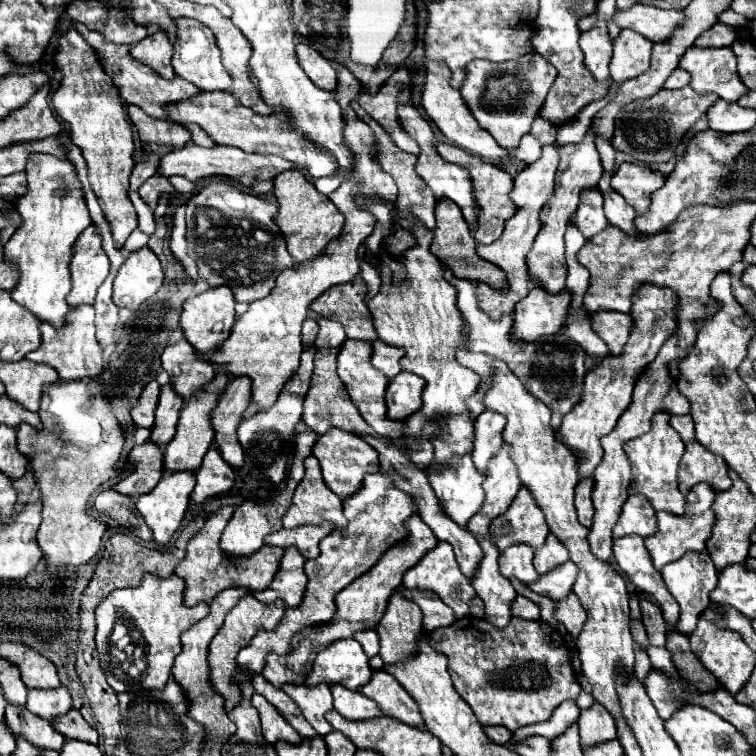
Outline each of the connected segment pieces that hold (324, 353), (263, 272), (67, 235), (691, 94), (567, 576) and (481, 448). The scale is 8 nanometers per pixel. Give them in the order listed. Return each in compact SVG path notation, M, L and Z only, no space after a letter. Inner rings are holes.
M313 313L313 319L319 323L317 341L315 341L315 373L312 375L311 387L309 387L305 403L303 403L303 423L311 431L315 431L317 435L323 435L331 427L339 427L339 429L351 431L351 433L363 433L365 431L369 435L375 435L371 431L371 427L365 423L365 419L361 417L359 409L349 399L349 395L345 391L345 385L341 383L341 379L339 379L337 371L335 371L335 367L337 367L337 355L341 343L345 341L343 325L339 321L335 321L331 315L325 315L325 313Z
M211 181L199 193L191 195L187 207L189 249L201 263L201 277L209 287L229 287L237 303L263 299L273 287L275 277L295 265L285 249L279 227L273 223L275 203L245 193L227 181Z
M33 155L25 173L27 193L15 201L15 209L23 223L3 247L5 263L19 271L19 279L11 297L19 305L27 307L39 321L49 323L53 329L63 329L65 315L69 313L65 297L71 291L71 247L79 233L91 225L91 217L71 161L67 163L51 155Z
M691 87L683 89L661 89L657 95L649 99L639 99L625 105L617 115L617 127L613 133L615 151L627 153L641 165L657 165L667 163L675 157L675 149L681 143L683 135L693 127L697 119L701 119L709 107L715 103L717 95L713 93L695 93Z
M567 561L561 567L553 569L551 573L539 577L539 581L531 585L531 589L543 597L561 601L571 593L575 577L577 577L577 565L573 561Z
M483 411L477 421L475 421L475 445L471 451L473 463L477 467L479 473L485 475L489 461L501 451L503 439L501 439L501 431L505 427L505 417L493 411Z

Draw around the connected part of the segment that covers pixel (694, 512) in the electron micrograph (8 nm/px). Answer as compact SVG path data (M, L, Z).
M697 483L687 495L685 515L677 517L677 515L669 515L665 511L657 511L657 533L645 537L645 547L651 555L651 561L657 571L661 571L661 567L665 567L667 563L681 559L687 551L703 551L705 549L705 541L709 539L711 527L715 523L715 517L711 511L713 501L715 501L715 491L711 489L711 485Z

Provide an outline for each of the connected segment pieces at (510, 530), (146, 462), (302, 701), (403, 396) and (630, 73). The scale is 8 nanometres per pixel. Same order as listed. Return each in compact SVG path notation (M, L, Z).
M521 487L511 507L495 517L489 525L489 535L497 549L507 549L511 545L529 545L539 549L545 543L549 527L545 523L545 515L537 509L531 493Z
M153 443L137 445L129 453L129 465L133 467L133 471L119 483L111 485L111 489L121 495L127 495L127 497L145 495L159 483L159 479L163 475L161 449L155 447Z
M321 683L321 687L307 687L307 685L287 685L283 691L299 705L303 717L311 723L311 727L323 737L331 731L331 725L323 719L327 711L333 709L331 689Z
M399 373L387 387L387 415L393 421L405 421L409 415L421 409L421 391L425 379L413 373Z
M623 29L613 39L613 57L609 63L611 79L627 81L627 79L633 79L633 77L645 73L649 69L651 47L653 47L653 43L649 43L649 39L645 39L643 35Z

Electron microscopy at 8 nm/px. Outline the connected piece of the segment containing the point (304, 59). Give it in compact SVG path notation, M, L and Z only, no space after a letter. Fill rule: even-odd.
M297 45L297 59L301 63L301 69L317 87L327 91L333 91L337 87L337 73L333 65L315 49L311 49L309 45Z

